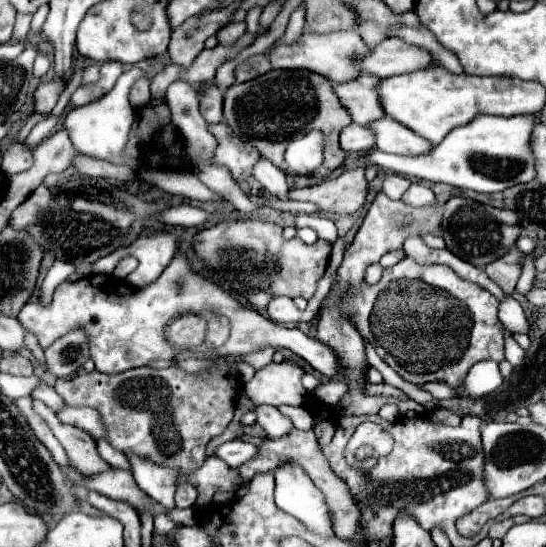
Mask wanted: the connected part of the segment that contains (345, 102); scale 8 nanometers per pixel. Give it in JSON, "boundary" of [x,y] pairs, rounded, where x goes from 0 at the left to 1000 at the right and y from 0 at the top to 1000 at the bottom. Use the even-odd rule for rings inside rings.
{"boundary":[[[658,137],[636,152],[617,152],[610,159],[625,192],[643,210],[647,225],[676,229],[679,221],[690,221],[705,210],[698,203],[698,192],[690,188],[690,170],[687,170],[690,152],[694,144],[683,137]]]}

